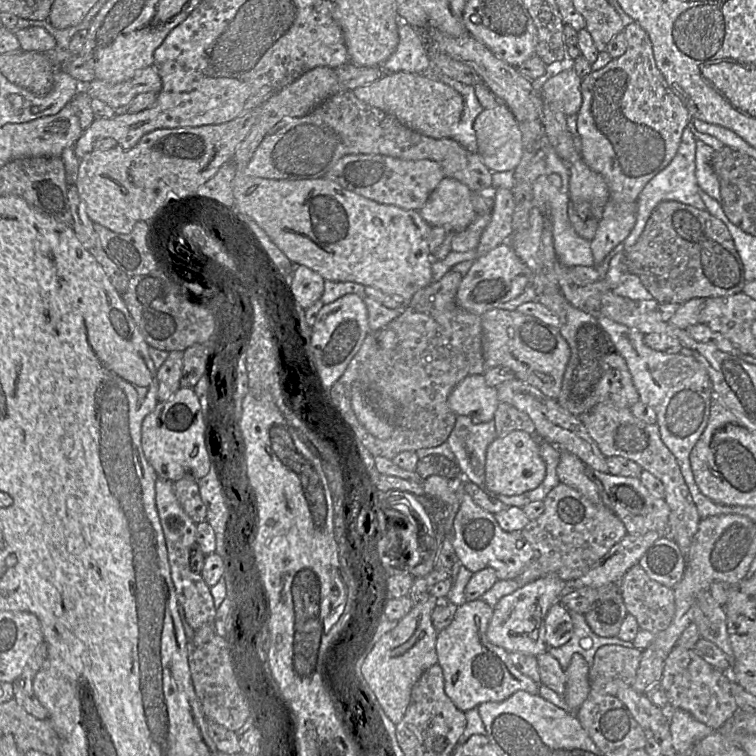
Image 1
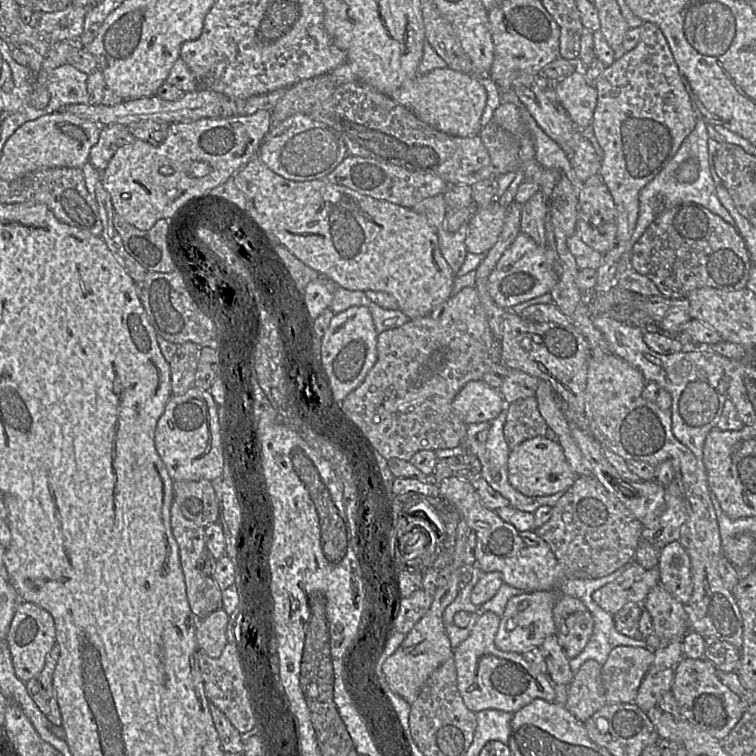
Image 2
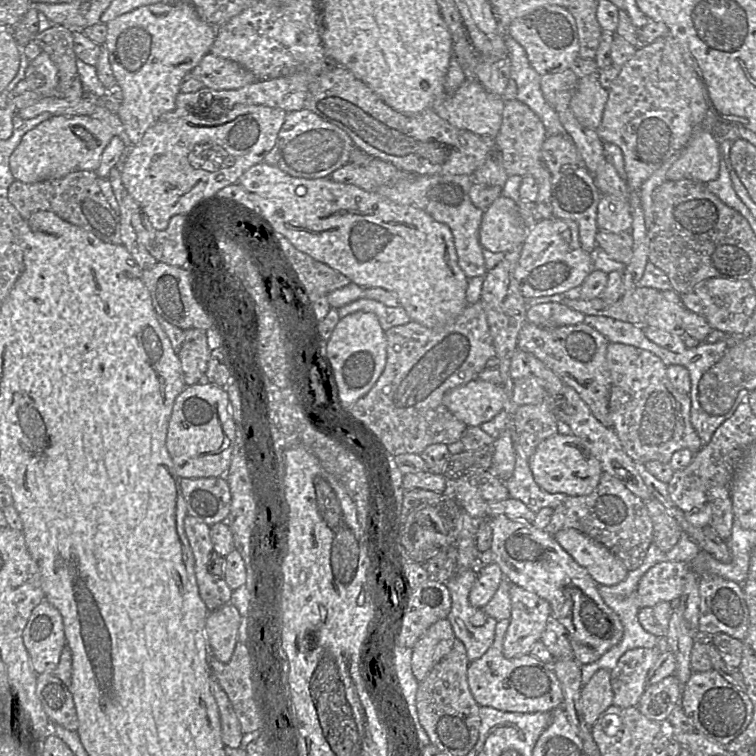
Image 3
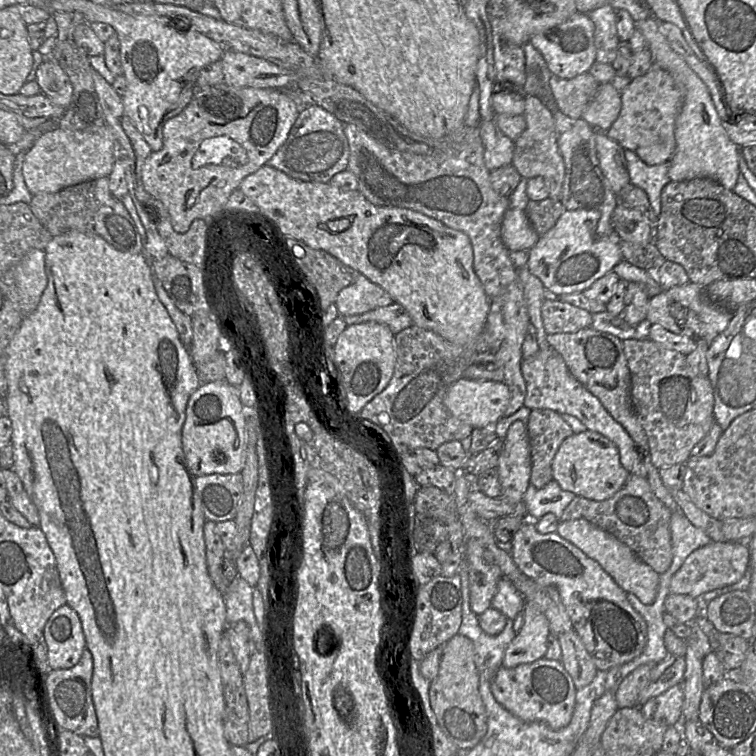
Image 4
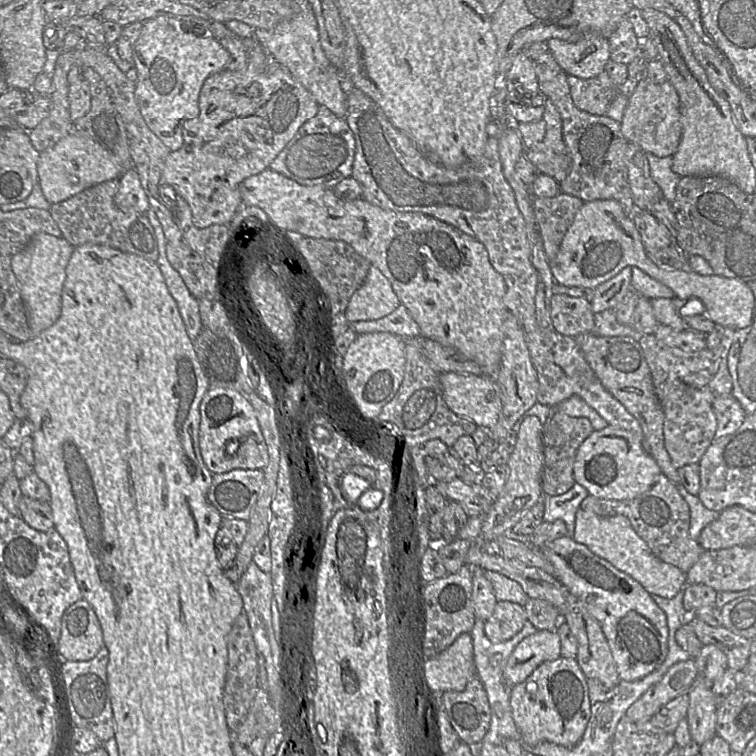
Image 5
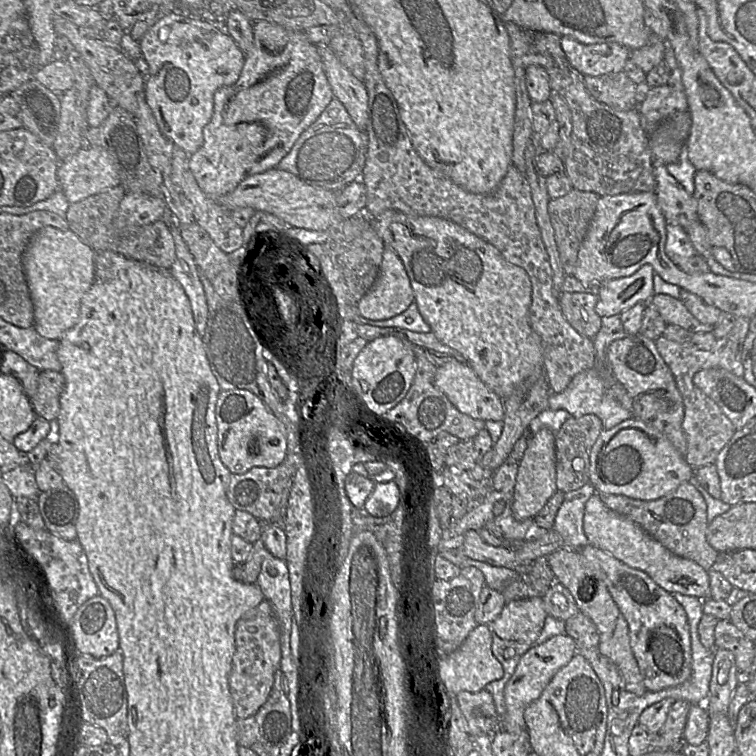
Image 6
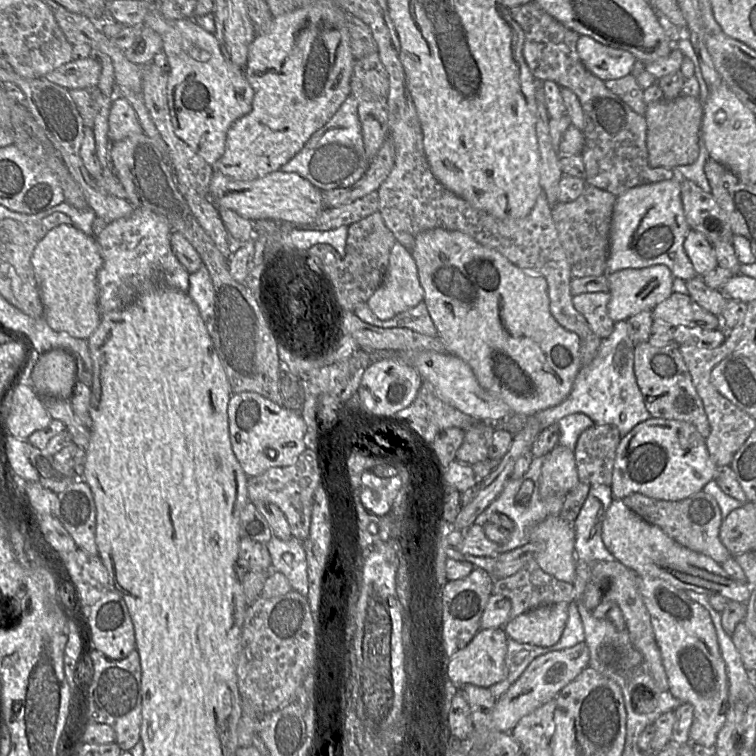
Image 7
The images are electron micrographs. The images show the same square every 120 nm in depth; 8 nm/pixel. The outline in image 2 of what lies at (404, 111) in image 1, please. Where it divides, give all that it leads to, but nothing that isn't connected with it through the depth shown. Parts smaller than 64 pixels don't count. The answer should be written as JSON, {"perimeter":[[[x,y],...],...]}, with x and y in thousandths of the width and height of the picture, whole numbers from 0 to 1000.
{"perimeter":[[[585,90],[538,106],[516,130],[583,175],[604,181],[626,181],[634,179],[638,171],[636,156],[644,136],[644,120],[630,101]]]}

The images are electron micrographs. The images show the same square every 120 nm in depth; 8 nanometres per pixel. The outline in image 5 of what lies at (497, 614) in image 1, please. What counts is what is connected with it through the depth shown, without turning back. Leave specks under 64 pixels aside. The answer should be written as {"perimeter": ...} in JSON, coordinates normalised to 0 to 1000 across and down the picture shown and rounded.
{"perimeter":[[[710,833],[693,844],[671,874],[667,886],[669,906],[676,910],[690,903],[716,878],[741,870],[741,857],[741,843],[734,833]]]}

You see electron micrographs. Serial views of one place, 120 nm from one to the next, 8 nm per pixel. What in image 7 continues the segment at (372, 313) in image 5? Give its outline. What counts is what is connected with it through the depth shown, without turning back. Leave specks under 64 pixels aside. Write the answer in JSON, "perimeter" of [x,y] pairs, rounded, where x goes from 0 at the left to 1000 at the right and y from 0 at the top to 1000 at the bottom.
{"perimeter":[[[524,319],[508,370],[485,403],[503,423],[520,422],[561,397],[561,384],[544,333]]]}

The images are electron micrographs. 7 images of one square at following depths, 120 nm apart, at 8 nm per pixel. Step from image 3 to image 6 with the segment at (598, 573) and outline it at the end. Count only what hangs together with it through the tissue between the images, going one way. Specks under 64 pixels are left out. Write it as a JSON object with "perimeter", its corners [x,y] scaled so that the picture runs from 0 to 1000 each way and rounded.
{"perimeter":[[[791,653],[784,655],[774,667],[771,698],[780,721],[836,751],[852,755],[882,783],[930,794],[937,791],[939,763],[935,754],[913,739],[890,733],[836,687],[807,675]]]}

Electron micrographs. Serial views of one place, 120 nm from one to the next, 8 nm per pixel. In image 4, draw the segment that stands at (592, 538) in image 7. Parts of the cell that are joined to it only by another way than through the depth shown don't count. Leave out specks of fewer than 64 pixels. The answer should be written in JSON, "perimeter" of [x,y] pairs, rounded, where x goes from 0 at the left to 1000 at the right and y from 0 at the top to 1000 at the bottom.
{"perimeter":[[[731,635],[716,647],[701,640],[690,664],[697,672],[702,689],[712,688],[724,679],[731,679],[739,688],[746,673],[761,657],[761,653],[745,648]]]}

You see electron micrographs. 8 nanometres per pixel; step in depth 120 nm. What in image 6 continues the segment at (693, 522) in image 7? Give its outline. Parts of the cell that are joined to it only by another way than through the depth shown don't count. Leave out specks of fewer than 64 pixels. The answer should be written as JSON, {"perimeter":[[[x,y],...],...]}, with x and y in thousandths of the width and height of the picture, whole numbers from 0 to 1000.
{"perimeter":[[[914,638],[903,639],[885,653],[861,663],[812,653],[792,653],[792,659],[807,675],[841,690],[890,733],[913,739],[935,755],[942,751],[951,730],[935,716],[935,667],[927,651]]]}

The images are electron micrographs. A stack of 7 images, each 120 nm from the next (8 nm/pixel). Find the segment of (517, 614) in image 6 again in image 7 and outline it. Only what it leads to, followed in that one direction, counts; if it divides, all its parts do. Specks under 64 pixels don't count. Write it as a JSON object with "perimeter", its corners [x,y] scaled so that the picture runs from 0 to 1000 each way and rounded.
{"perimeter":[[[753,799],[716,802],[675,819],[665,829],[671,843],[687,851],[722,856],[742,843]]]}

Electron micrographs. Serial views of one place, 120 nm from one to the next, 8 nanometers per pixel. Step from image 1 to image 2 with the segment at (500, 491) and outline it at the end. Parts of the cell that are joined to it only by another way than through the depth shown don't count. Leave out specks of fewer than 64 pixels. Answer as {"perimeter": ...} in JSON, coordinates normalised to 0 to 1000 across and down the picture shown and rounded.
{"perimeter":[[[722,578],[698,581],[677,593],[671,610],[672,636],[694,656],[726,656],[746,652],[763,630],[755,622],[742,589]]]}

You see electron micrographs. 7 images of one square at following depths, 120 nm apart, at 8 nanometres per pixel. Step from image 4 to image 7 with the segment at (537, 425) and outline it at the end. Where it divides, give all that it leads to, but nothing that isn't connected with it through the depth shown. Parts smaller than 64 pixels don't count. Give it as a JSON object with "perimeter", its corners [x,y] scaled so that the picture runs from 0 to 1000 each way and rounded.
{"perimeter":[[[787,561],[769,573],[759,594],[766,638],[808,644],[821,579],[819,570],[807,562]]]}

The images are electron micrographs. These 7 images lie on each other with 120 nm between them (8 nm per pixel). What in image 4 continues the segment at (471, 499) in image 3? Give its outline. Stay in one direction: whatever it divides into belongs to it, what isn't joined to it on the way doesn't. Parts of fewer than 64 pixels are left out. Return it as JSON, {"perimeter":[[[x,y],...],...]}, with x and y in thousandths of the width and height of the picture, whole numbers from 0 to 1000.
{"perimeter":[[[705,689],[688,697],[675,721],[677,738],[690,759],[738,779],[757,829],[792,888],[828,878],[851,864],[856,851],[854,823],[832,798],[831,784],[791,743],[737,705],[712,705]]]}

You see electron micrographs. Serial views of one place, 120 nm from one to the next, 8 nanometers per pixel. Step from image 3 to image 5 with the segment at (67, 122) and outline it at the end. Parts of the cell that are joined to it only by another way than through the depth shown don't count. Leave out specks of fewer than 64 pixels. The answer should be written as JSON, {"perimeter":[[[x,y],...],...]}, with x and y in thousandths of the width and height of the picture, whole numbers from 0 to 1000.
{"perimeter":[[[95,177],[53,201],[49,230],[57,258],[67,270],[89,265],[115,249],[157,235],[160,231],[146,204],[132,190],[116,181]]]}

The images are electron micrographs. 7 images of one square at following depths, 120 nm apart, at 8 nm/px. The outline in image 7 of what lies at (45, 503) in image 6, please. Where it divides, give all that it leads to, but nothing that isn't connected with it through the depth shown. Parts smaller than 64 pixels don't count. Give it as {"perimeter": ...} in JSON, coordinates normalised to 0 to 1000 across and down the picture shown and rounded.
{"perimeter":[[[101,636],[77,652],[69,681],[82,692],[103,725],[130,734],[126,713],[127,669],[114,638]]]}

